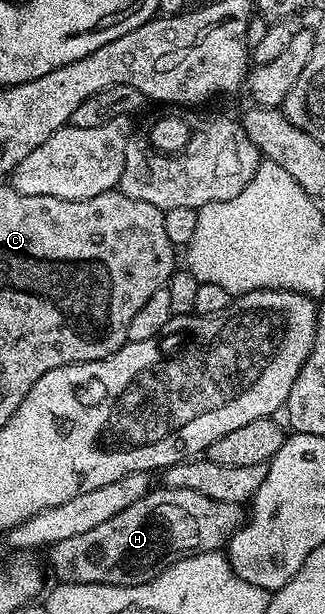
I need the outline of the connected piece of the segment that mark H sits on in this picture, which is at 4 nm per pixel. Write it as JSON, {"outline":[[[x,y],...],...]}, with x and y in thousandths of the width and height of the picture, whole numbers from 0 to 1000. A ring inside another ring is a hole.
{"outline":[[[486,793],[486,800],[465,796],[415,822],[391,822],[378,836],[354,836],[354,842],[292,855],[292,862],[148,893],[166,945],[357,956],[440,953],[572,904],[680,897],[748,850],[738,824],[625,809],[600,796]]]}

